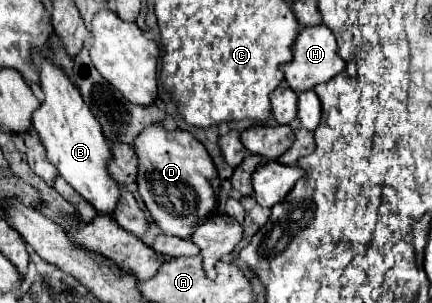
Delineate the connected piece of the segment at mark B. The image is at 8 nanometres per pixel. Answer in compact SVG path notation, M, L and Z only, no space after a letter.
M39 55L35 63L41 69L41 89L45 93L45 101L33 113L33 127L47 149L49 161L59 169L59 175L97 209L97 213L113 215L121 197L121 185L109 175L107 165L111 159L111 147L103 137L101 125L81 99L79 89L69 81L61 67Z

